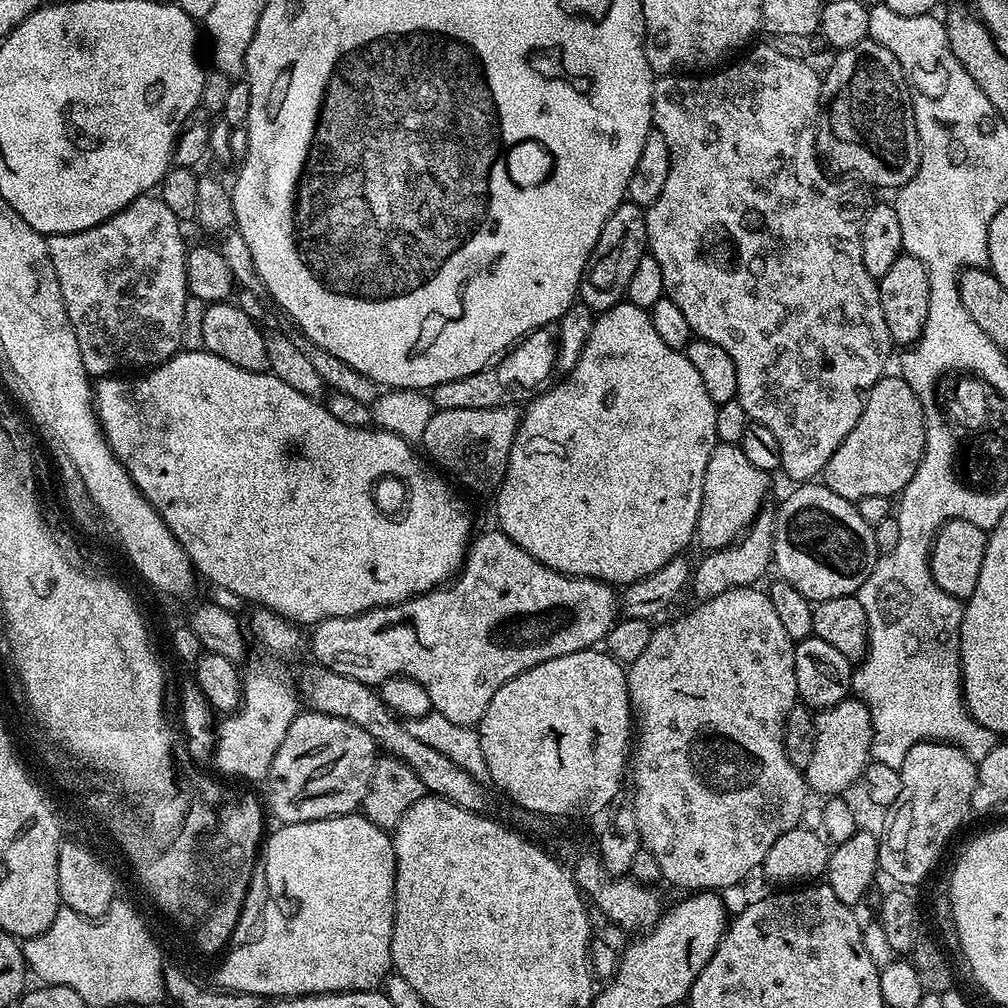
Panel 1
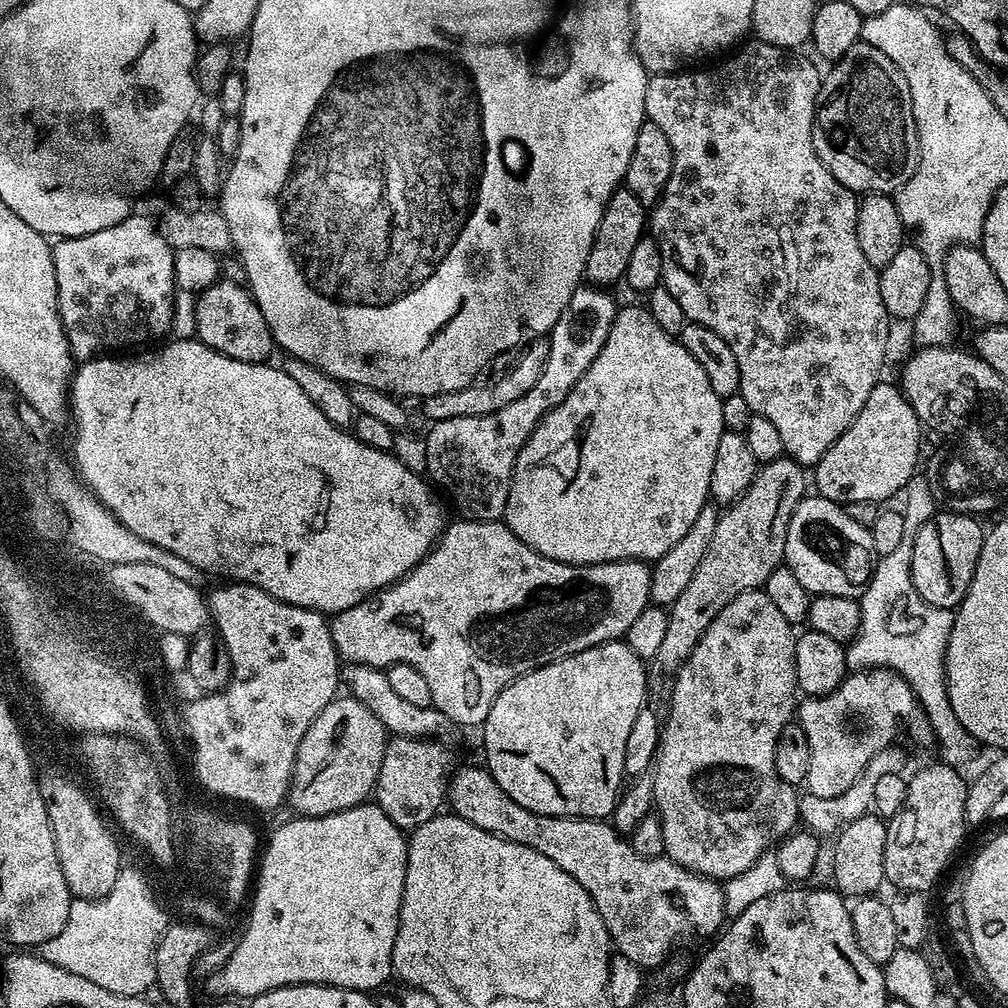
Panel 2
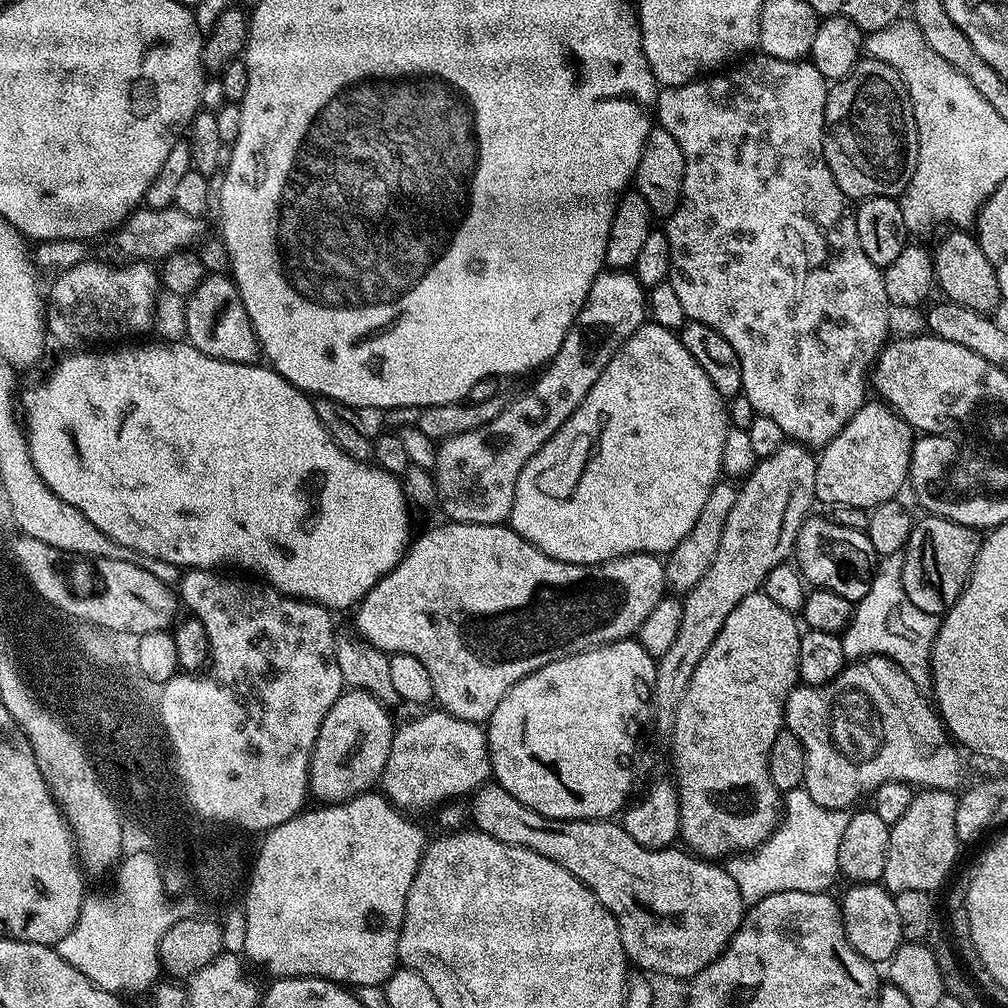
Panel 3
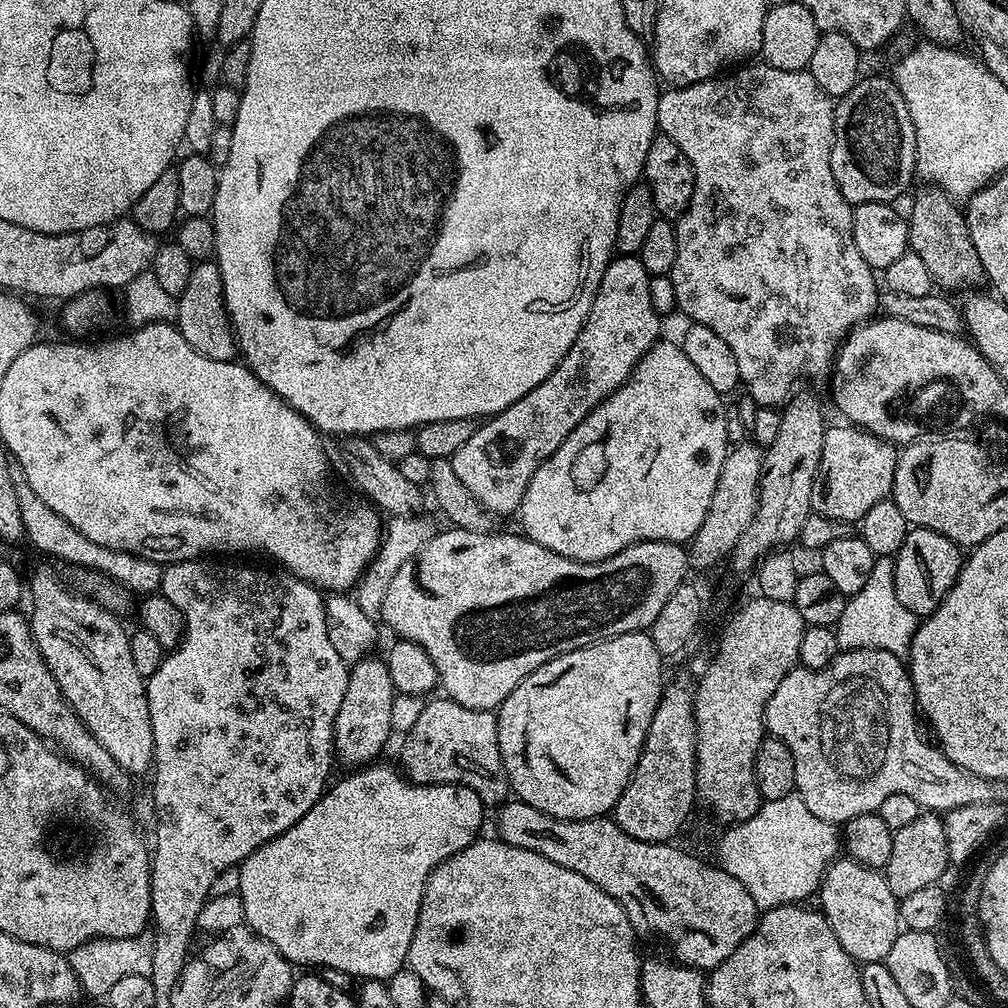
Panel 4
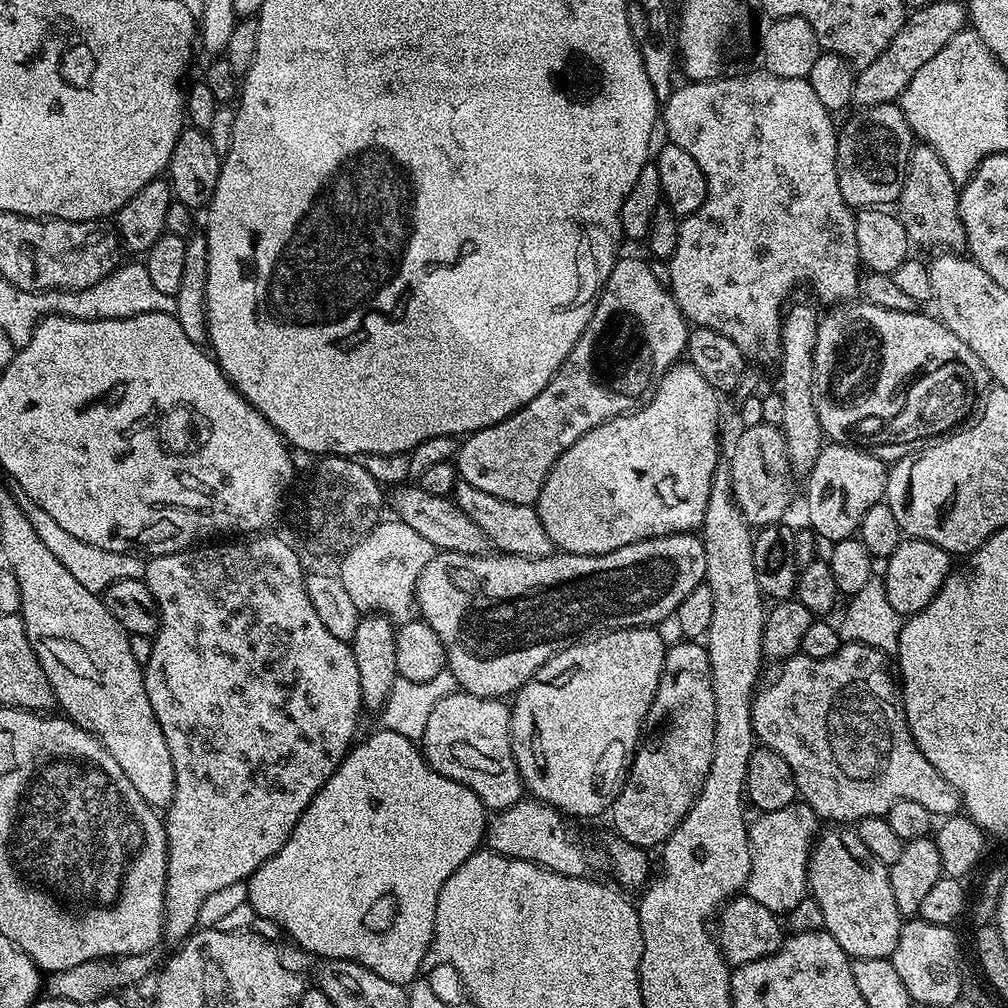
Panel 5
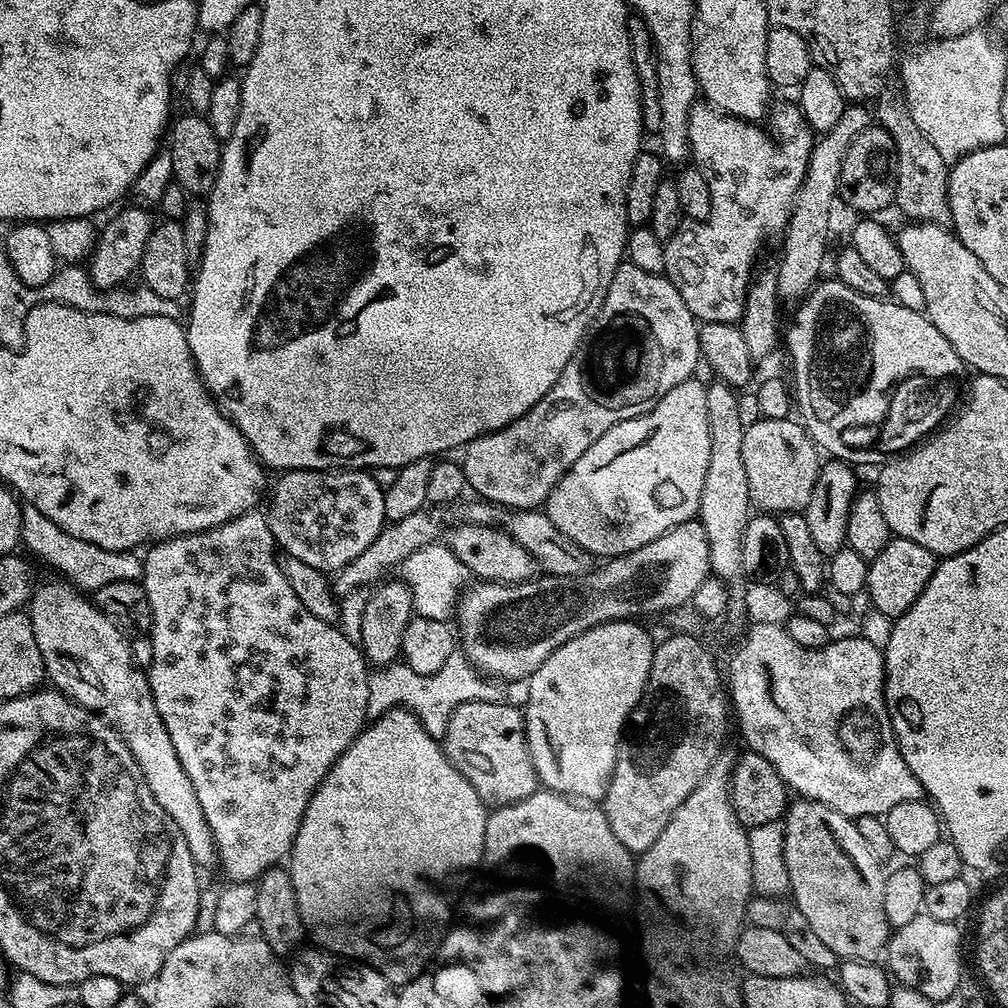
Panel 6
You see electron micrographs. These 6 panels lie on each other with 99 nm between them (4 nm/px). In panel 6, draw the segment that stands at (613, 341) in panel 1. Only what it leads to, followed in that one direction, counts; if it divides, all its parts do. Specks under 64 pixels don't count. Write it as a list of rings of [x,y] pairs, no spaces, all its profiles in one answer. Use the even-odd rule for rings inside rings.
[[[693,378],[674,386],[674,390],[670,390],[670,394],[663,396],[647,414],[610,426],[610,430],[606,430],[606,434],[602,434],[602,438],[598,438],[598,442],[594,442],[594,446],[590,446],[590,450],[586,450],[586,454],[582,454],[582,458],[578,458],[578,462],[570,466],[570,470],[566,470],[558,486],[549,494],[546,511],[550,522],[554,522],[554,526],[558,526],[562,534],[566,534],[566,538],[570,538],[572,542],[578,542],[578,546],[582,546],[582,550],[589,552],[593,558],[625,556],[634,550],[642,550],[646,542],[654,542],[654,538],[662,538],[662,534],[674,530],[680,524],[685,524],[687,520],[697,519],[702,502],[702,482],[706,482],[706,466],[710,466],[710,414],[706,406],[708,390],[698,381],[699,379]]]

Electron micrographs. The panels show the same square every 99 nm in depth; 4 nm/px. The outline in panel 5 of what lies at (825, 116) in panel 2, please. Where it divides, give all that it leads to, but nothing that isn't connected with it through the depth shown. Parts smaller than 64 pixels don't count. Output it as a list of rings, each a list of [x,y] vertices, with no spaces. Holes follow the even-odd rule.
[[[899,103],[874,104],[861,107],[845,124],[841,123],[836,138],[836,173],[838,174],[838,190],[842,190],[842,198],[853,210],[888,206],[899,201],[900,191],[904,185],[904,172],[908,168],[908,156],[914,147],[912,128],[906,122],[904,112]]]

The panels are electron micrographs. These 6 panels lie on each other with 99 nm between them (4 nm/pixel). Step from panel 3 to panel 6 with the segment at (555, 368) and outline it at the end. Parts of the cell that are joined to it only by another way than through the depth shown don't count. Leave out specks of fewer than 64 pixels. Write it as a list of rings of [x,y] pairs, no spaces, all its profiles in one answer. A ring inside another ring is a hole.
[[[621,263],[620,268],[614,274],[614,278],[606,290],[606,298],[604,299],[603,306],[600,307],[599,314],[596,315],[592,325],[585,332],[584,339],[581,340],[576,353],[570,358],[566,370],[562,370],[558,382],[554,382],[554,386],[550,386],[548,393],[526,414],[522,414],[522,418],[510,422],[505,428],[499,428],[496,432],[487,432],[484,436],[474,438],[463,449],[462,455],[464,457],[462,457],[462,463],[464,473],[468,479],[469,489],[479,499],[489,500],[497,506],[505,504],[505,509],[508,510],[519,510],[522,508],[539,509],[547,501],[549,494],[558,486],[558,482],[566,474],[566,470],[570,470],[570,466],[574,466],[574,462],[578,462],[578,458],[582,458],[582,454],[586,454],[586,450],[590,450],[590,446],[594,446],[594,442],[598,442],[598,438],[602,438],[602,434],[606,434],[606,430],[610,430],[610,426],[635,416],[647,414],[663,396],[670,394],[670,390],[674,390],[674,386],[693,379],[697,375],[696,367],[701,367],[701,364],[698,321],[696,317],[690,314],[686,302],[682,302],[682,294],[678,294],[678,290],[668,281],[667,276],[663,274],[650,274],[646,270],[638,270],[638,266],[633,264]]]

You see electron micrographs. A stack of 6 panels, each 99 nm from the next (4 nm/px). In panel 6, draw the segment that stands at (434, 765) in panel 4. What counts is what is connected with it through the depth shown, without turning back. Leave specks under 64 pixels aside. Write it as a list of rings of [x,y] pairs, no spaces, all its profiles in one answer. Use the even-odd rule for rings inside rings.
[[[495,700],[466,702],[450,714],[448,725],[442,737],[442,747],[449,760],[463,772],[464,777],[476,787],[485,805],[499,806],[509,800],[520,800],[534,794],[540,787],[540,775],[528,748],[527,730],[524,728],[524,714],[519,707]]]

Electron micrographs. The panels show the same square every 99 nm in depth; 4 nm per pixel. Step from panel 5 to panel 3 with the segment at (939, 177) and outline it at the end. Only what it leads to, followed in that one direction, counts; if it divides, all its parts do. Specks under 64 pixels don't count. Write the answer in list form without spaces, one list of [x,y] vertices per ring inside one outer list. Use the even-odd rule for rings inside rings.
[[[948,230],[940,240],[940,245],[932,252],[932,268],[936,272],[935,283],[944,291],[943,295],[975,312],[991,313],[995,304],[1001,303],[998,278],[990,258],[980,248],[980,241],[968,230]]]

